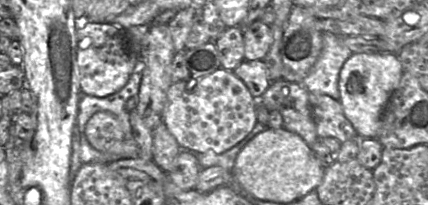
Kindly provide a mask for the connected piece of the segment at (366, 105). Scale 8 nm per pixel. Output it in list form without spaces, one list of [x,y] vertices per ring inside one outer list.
[[[352,53],[346,60],[339,74],[339,101],[359,137],[377,137],[384,109],[397,90],[403,72],[401,62],[393,53]]]

